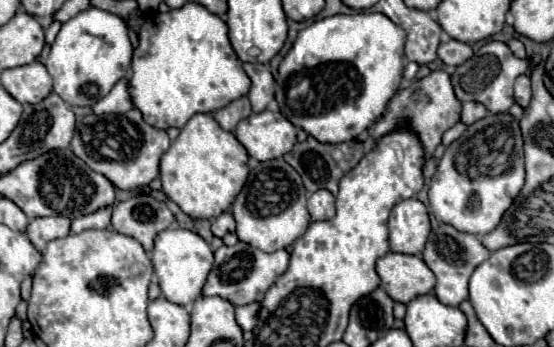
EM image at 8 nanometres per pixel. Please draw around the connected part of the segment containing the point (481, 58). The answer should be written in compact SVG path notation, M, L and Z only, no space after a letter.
M490 41L482 45L480 51L472 59L468 59L464 65L458 65L450 77L452 77L454 93L462 103L476 101L476 103L482 103L490 113L504 113L514 105L514 97L512 97L514 79L526 73L528 67L530 63L524 59L516 59L504 43Z

